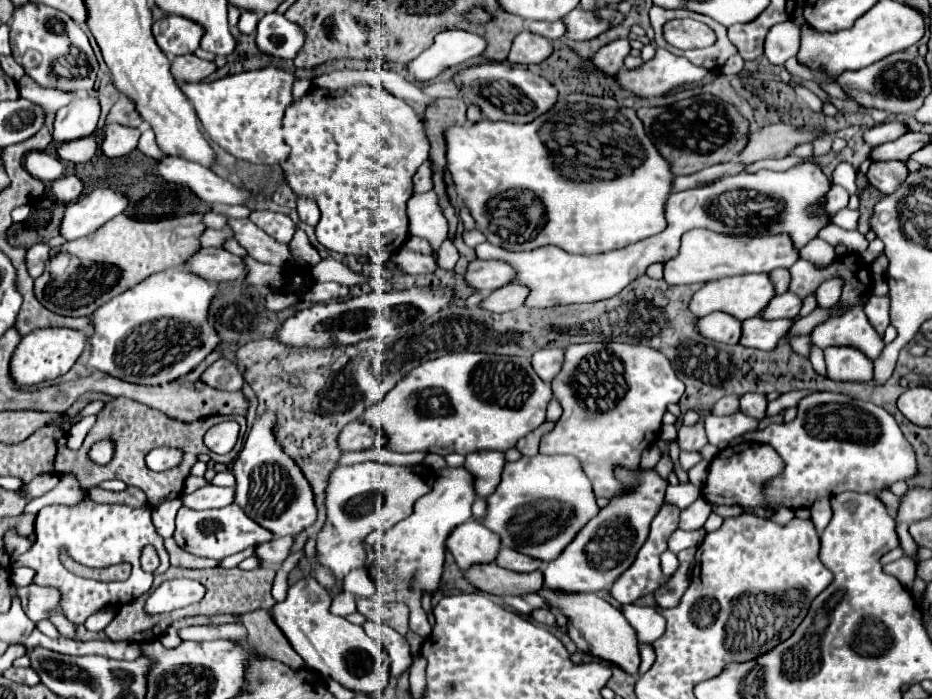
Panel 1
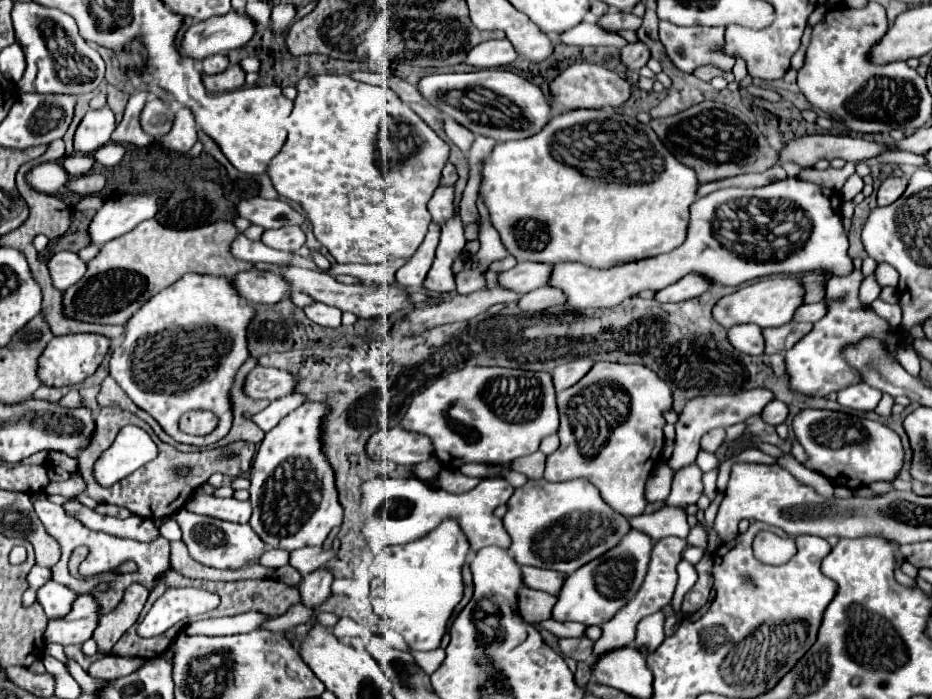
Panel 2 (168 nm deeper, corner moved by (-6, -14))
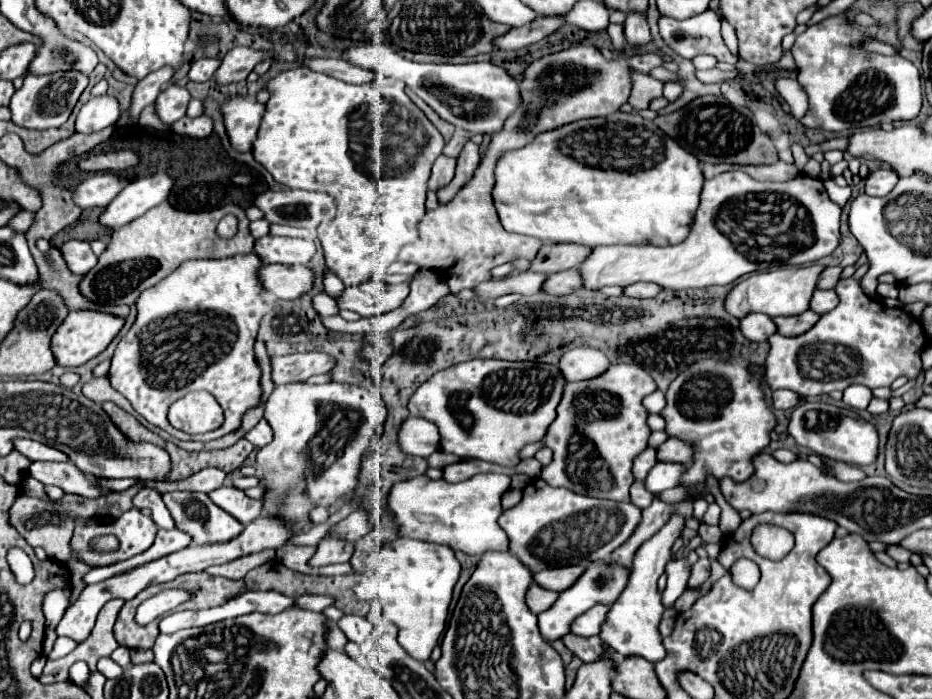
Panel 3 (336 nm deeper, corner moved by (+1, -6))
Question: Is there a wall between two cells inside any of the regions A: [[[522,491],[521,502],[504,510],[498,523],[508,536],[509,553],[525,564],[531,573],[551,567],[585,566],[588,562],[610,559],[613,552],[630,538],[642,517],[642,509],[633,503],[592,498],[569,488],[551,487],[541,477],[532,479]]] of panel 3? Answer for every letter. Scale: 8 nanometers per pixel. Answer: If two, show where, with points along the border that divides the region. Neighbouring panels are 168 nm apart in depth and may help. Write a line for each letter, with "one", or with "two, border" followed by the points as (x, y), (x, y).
A: one

